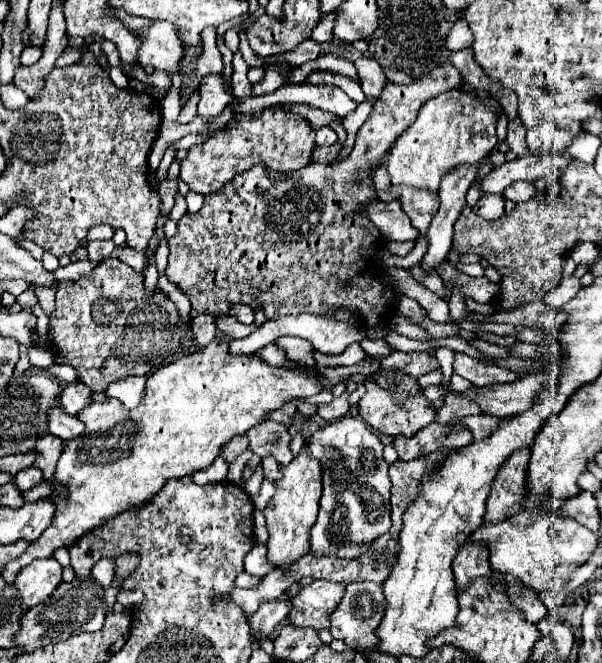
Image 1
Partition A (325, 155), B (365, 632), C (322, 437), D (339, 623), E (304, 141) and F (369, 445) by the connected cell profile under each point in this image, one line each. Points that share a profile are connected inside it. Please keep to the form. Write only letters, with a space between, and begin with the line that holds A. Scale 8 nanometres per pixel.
A
B D
C F
E

